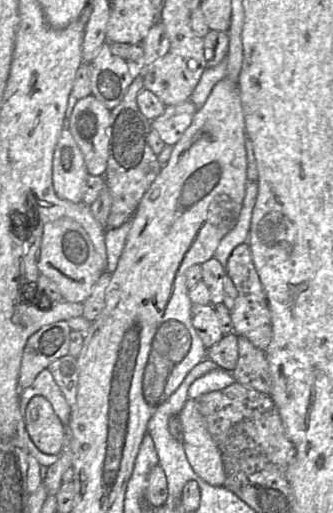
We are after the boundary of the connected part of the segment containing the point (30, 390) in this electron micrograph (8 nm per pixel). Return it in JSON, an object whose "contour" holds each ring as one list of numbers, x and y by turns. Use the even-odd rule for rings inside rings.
{"contour":[[48,369,42,370,29,387,23,390,19,389,19,406,23,417,29,401,34,396,46,398,62,424,66,428,68,427,71,406,67,403]]}

